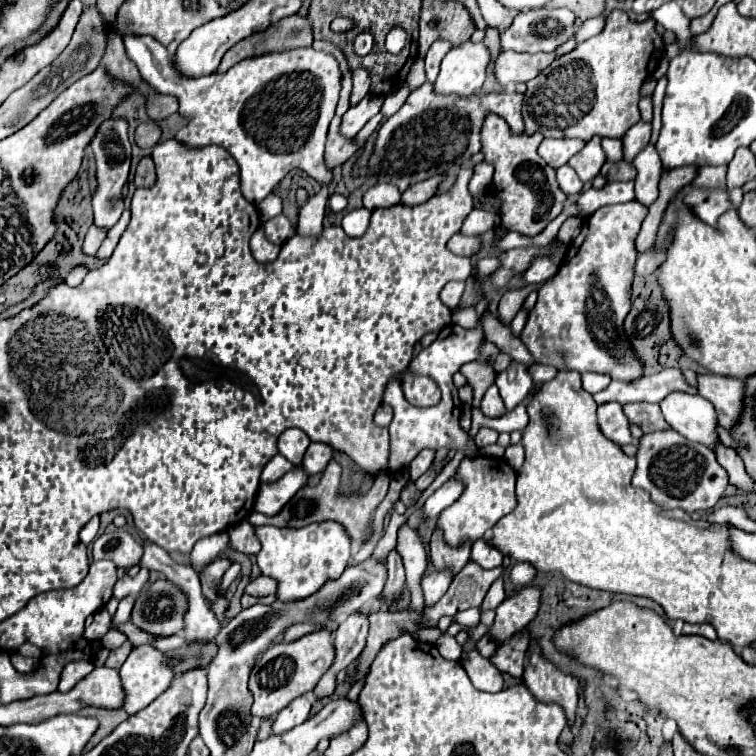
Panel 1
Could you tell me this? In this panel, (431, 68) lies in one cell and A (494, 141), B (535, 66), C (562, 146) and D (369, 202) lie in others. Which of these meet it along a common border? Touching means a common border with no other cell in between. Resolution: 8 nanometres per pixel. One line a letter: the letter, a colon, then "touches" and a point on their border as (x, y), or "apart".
A: apart
B: apart
C: apart
D: apart

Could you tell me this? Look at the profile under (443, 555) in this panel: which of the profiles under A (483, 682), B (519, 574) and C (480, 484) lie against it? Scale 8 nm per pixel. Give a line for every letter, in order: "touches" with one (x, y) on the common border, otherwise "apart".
A: apart
B: apart
C: touches (448, 544)

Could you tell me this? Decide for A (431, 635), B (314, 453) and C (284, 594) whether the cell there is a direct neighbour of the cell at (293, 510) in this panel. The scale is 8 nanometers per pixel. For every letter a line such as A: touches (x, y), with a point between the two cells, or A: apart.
A: apart
B: touches (326, 465)
C: touches (308, 524)

